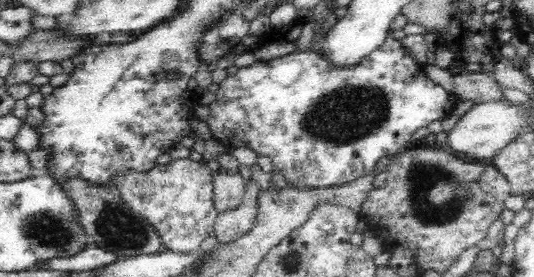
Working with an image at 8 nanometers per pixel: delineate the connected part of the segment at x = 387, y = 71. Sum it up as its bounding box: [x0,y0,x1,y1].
[207,35,461,185]

